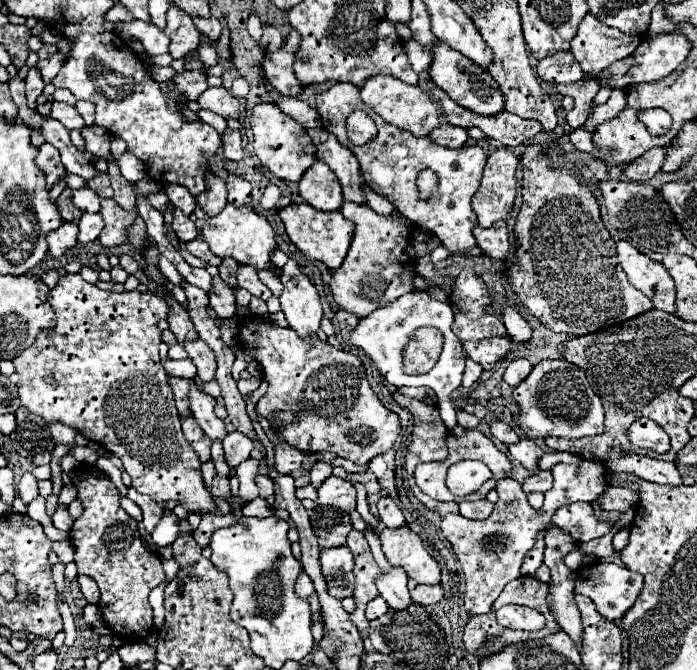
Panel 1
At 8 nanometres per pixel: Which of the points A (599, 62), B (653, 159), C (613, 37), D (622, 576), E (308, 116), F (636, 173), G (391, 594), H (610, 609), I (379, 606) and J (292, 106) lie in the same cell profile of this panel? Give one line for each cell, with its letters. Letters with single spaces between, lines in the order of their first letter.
A C
B F
D H
E J
G
I

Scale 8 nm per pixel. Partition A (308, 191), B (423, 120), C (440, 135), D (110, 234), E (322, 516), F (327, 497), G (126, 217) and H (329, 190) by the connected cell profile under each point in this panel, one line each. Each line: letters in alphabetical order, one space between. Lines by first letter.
A H
B
C
D G
E
F

